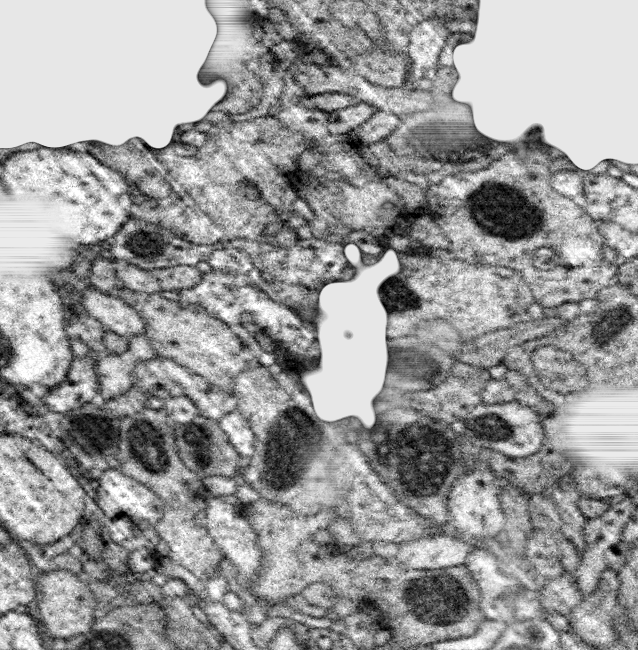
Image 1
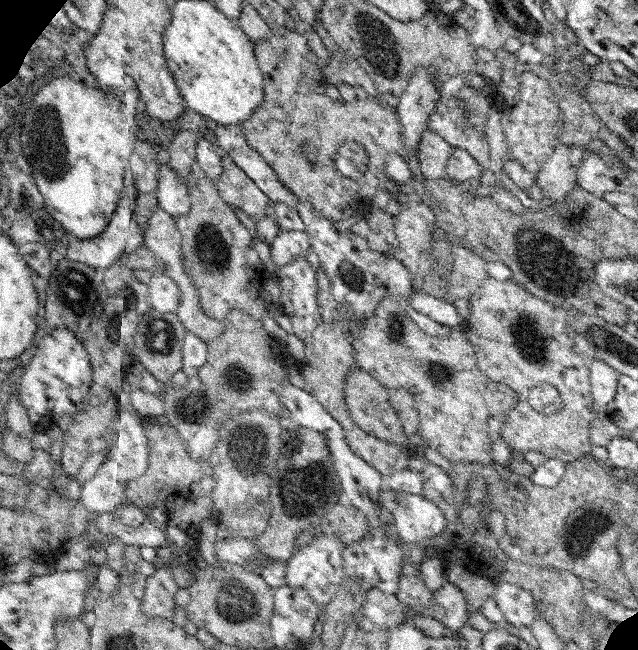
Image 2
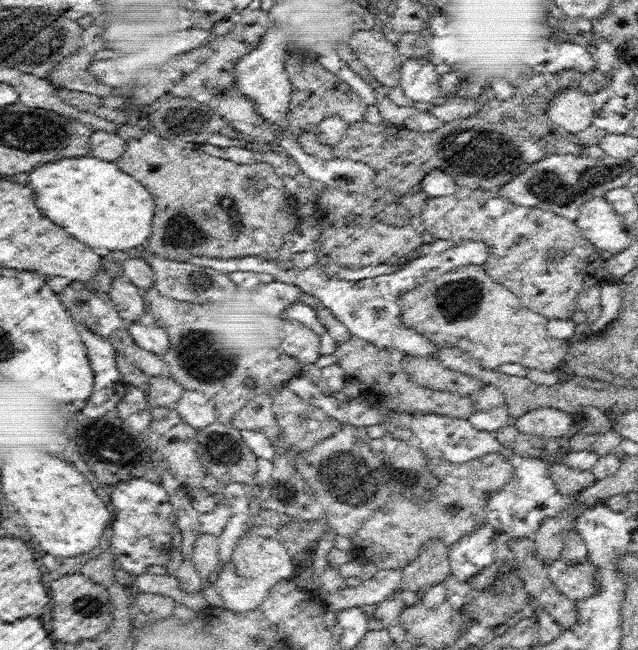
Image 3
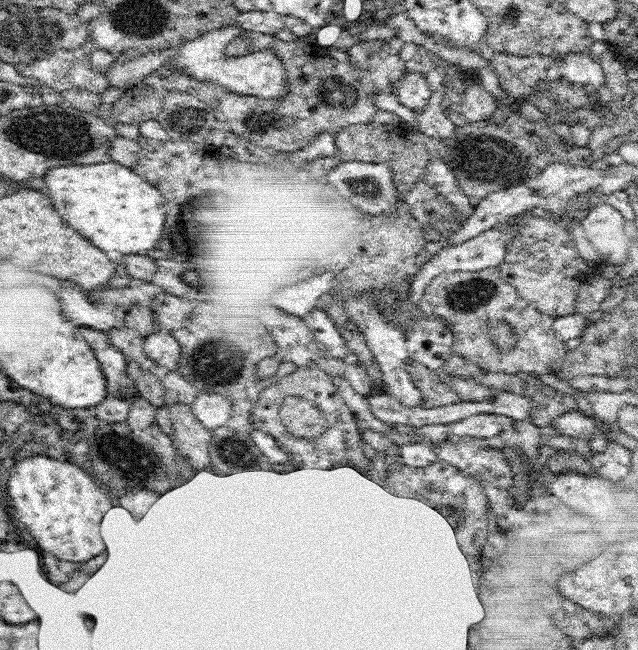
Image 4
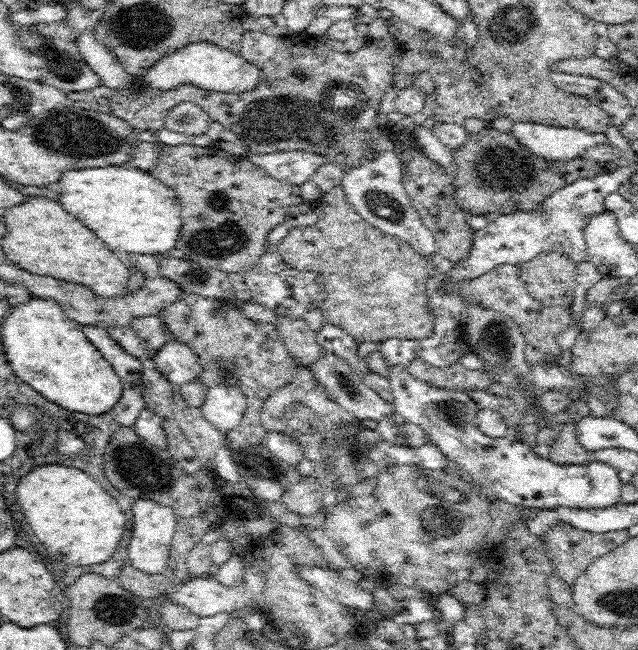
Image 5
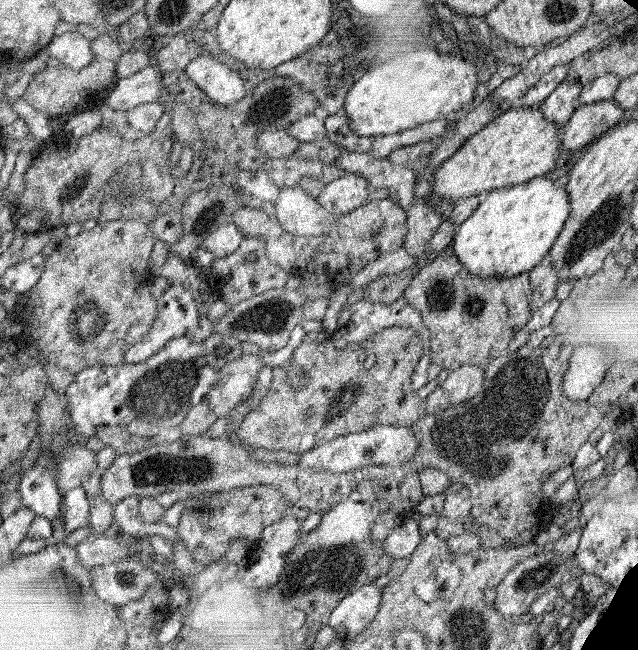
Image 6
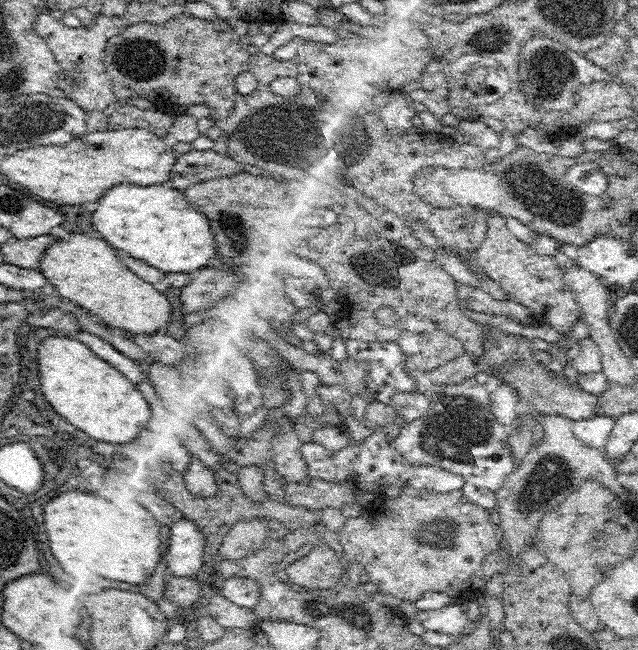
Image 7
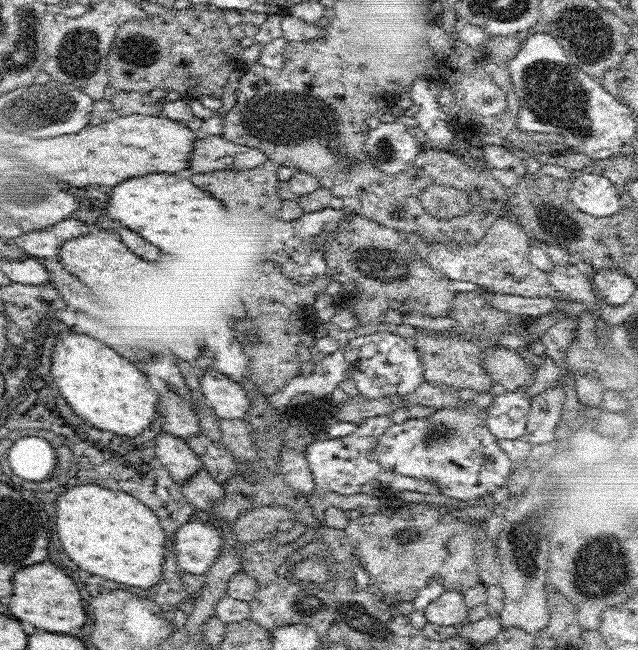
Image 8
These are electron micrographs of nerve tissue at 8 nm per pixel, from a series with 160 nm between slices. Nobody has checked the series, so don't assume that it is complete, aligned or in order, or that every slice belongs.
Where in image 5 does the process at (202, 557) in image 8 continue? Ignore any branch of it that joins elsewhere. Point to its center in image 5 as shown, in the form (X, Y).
(153, 525)

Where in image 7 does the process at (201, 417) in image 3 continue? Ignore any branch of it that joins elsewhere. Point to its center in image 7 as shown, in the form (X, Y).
(242, 378)

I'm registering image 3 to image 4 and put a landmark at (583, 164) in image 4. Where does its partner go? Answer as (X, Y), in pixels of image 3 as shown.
(583, 164)

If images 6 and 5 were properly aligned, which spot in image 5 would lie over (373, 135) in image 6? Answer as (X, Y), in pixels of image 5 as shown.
(128, 377)

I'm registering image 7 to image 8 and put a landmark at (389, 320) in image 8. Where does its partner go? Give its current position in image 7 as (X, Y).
(396, 324)

